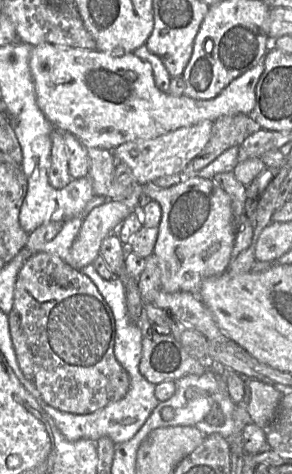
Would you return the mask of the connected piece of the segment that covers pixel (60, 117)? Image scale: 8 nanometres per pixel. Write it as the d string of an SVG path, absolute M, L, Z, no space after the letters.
M43 43L33 47L29 67L34 81L37 105L54 128L66 135L73 135L85 147L113 151L123 143L156 138L204 120L215 122L222 116L235 113L251 115L256 103L256 86L265 65L261 60L210 100L193 99L185 95L172 96L168 92L160 91L156 87L151 65L135 56L133 52L126 53L122 49L103 52Z

